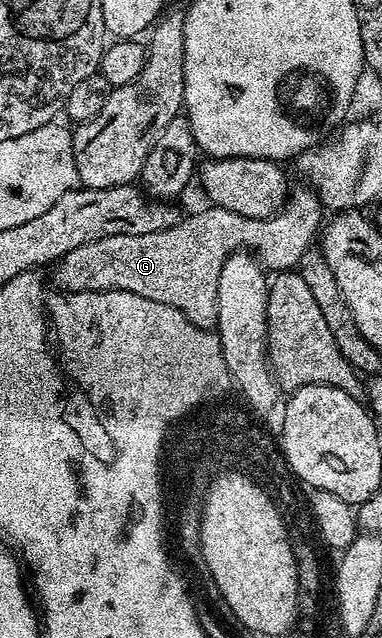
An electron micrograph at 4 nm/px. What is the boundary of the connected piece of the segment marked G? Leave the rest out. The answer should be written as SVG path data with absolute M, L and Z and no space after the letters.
M309 191L297 192L287 199L277 216L267 220L244 218L244 214L232 214L232 210L206 206L203 212L183 215L177 224L168 226L168 230L156 230L152 234L116 234L112 238L88 242L57 261L53 283L63 292L124 290L140 294L140 298L152 298L152 302L164 302L164 306L180 310L184 318L198 328L213 329L218 323L218 275L233 252L249 250L267 273L277 274L297 269L300 258L304 258L306 251L315 243L316 233L323 223L324 205L317 195Z

